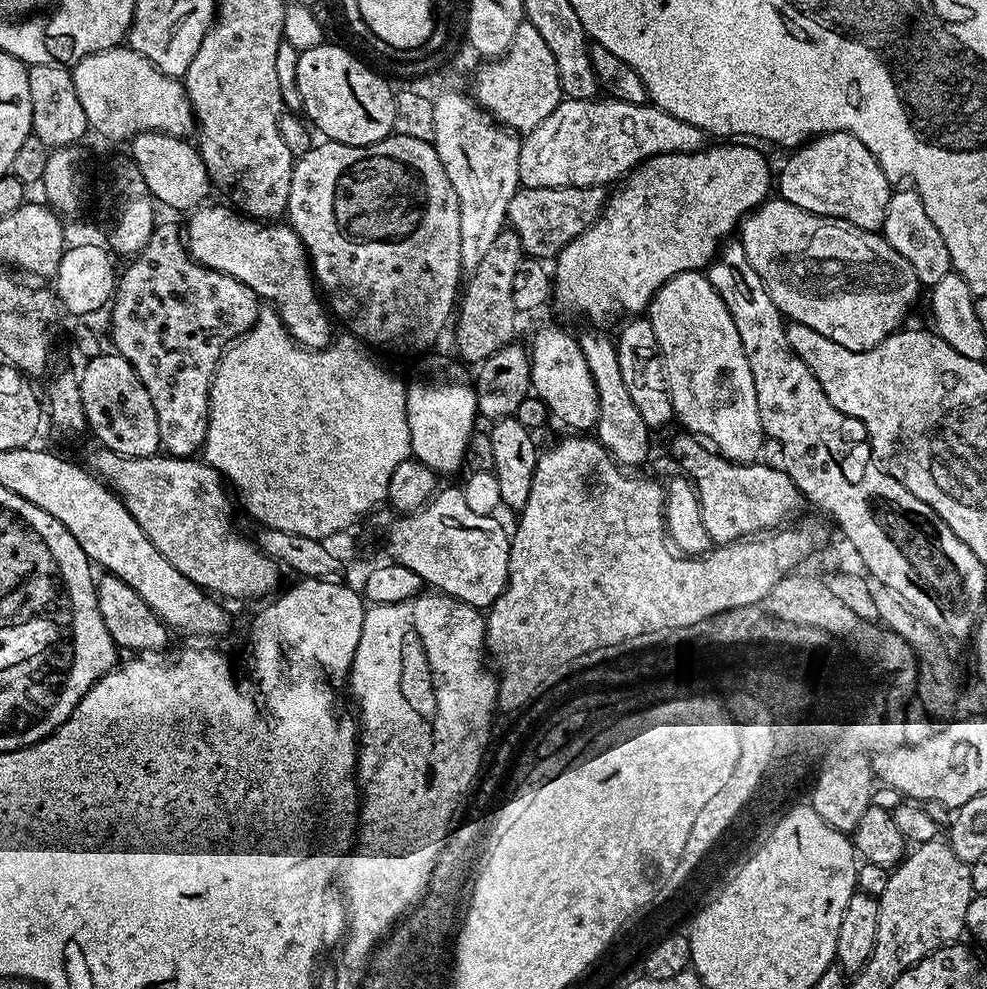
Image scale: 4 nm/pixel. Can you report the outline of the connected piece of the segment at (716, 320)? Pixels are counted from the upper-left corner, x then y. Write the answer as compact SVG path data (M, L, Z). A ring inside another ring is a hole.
M703 271L680 272L670 278L657 290L654 299L648 303L646 318L654 326L654 338L660 347L660 358L664 361L664 377L668 383L668 393L672 399L672 410L675 419L680 420L681 429L687 430L691 435L707 442L720 455L734 464L750 464L761 459L760 447L766 444L764 427L758 418L758 394L754 394L754 374L750 374L750 362L746 362L746 350L742 350L742 338L738 338L738 326L734 326L734 318L730 318L730 310L726 310L726 302L718 298L718 290L710 286L707 275Z

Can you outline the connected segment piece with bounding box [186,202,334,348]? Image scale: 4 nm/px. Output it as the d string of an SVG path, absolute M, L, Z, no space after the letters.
M205 203L187 217L186 247L192 257L207 268L238 278L238 282L250 286L261 301L274 306L300 347L327 348L333 339L334 320L318 291L308 253L296 231L287 223L245 218L223 203L212 203Z

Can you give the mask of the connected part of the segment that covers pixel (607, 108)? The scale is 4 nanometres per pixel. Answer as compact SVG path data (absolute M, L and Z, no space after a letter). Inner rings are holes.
M564 98L546 122L523 137L518 174L525 188L598 188L615 185L652 156L698 152L705 144L706 134L702 129L690 122L682 122L682 118L674 118L674 114L651 102L632 105L609 98Z

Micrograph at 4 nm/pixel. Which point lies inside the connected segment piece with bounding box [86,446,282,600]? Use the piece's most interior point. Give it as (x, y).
(181, 504)

